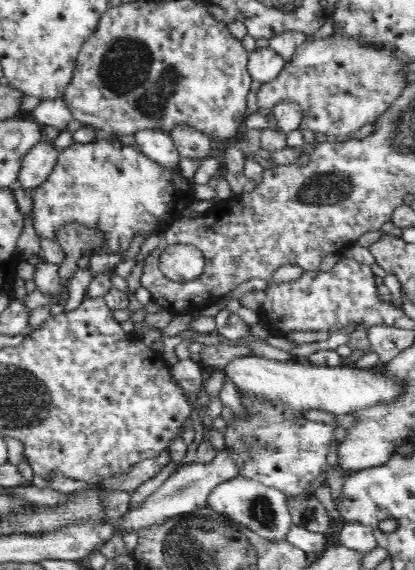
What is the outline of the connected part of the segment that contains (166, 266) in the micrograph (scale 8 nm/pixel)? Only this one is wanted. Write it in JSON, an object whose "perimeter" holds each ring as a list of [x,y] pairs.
{"perimeter":[[[189,244],[170,245],[159,258],[159,269],[170,282],[195,281],[205,269],[204,255]]]}

